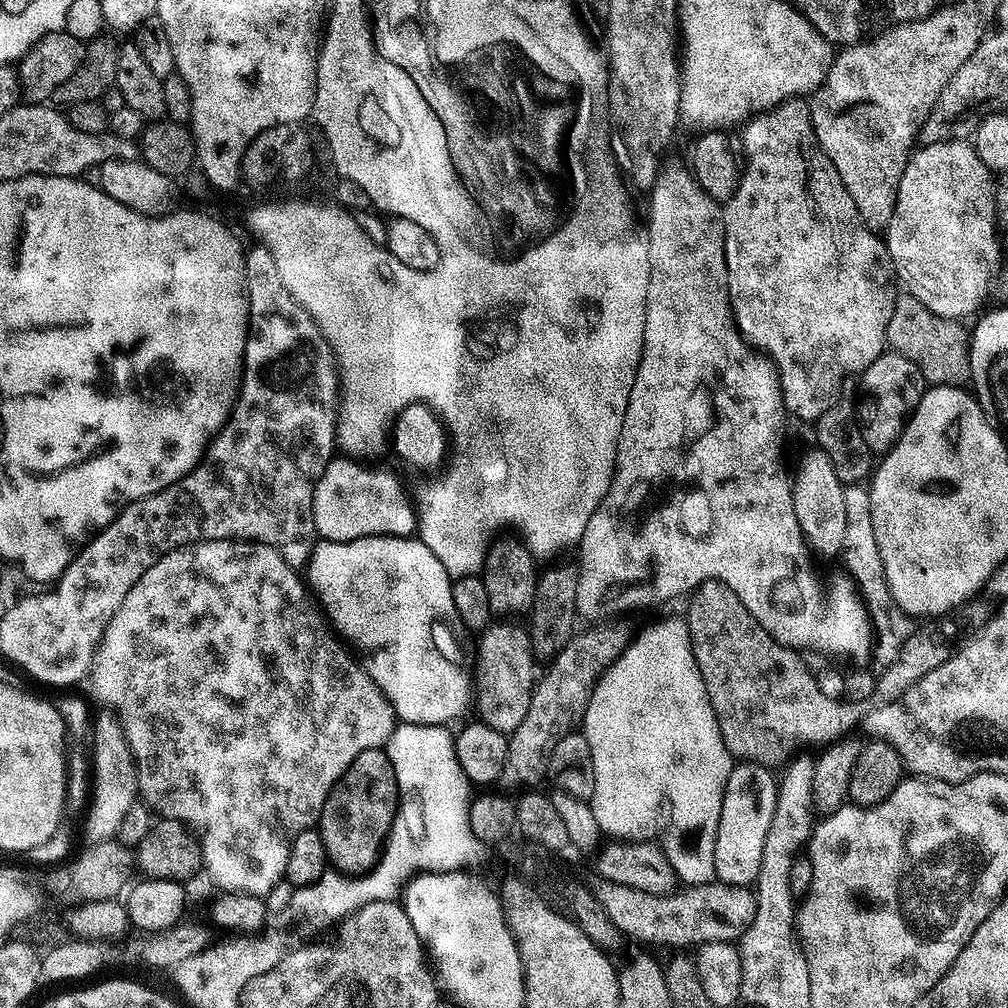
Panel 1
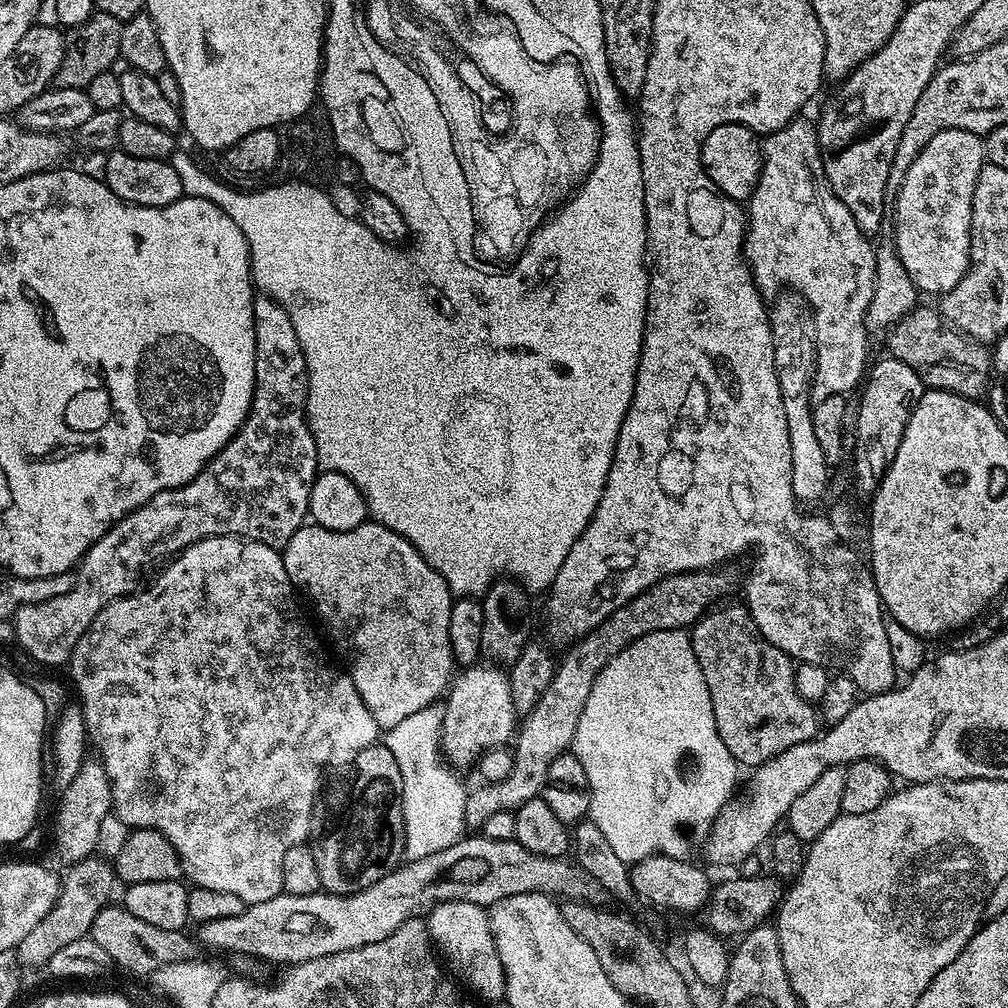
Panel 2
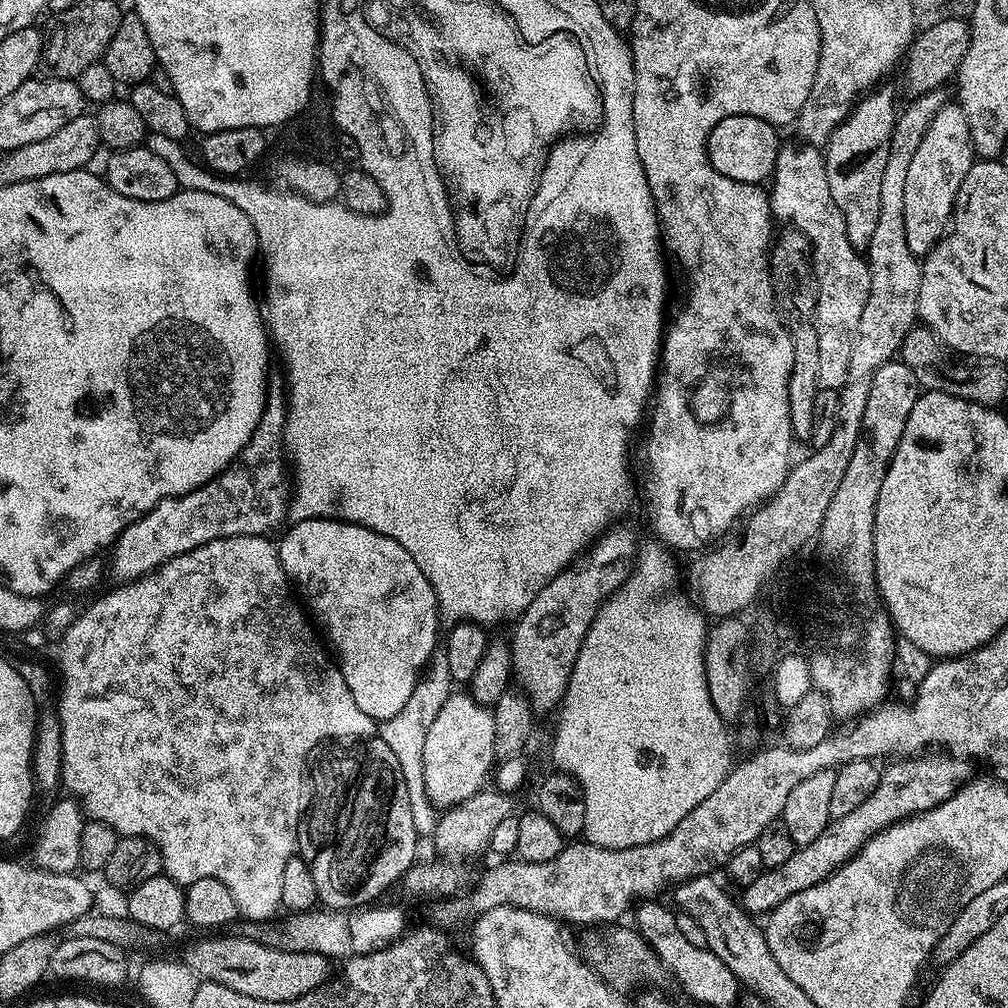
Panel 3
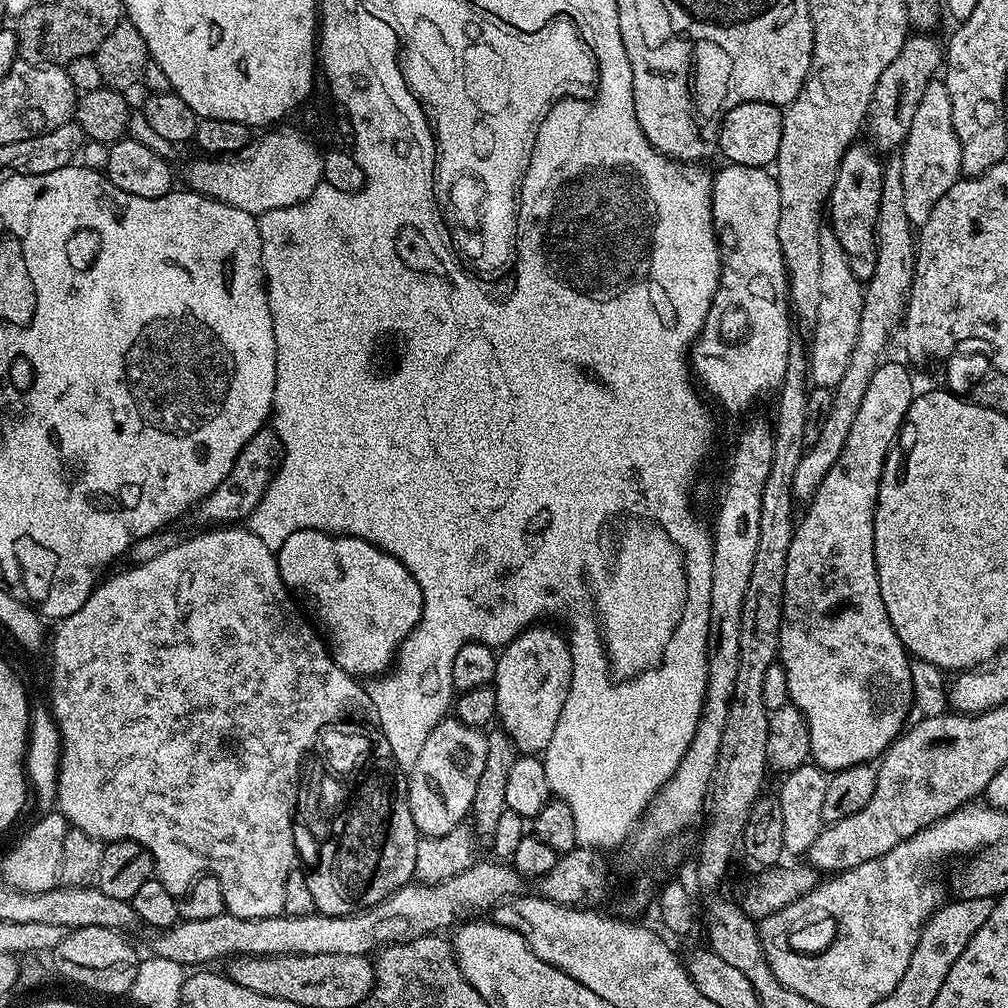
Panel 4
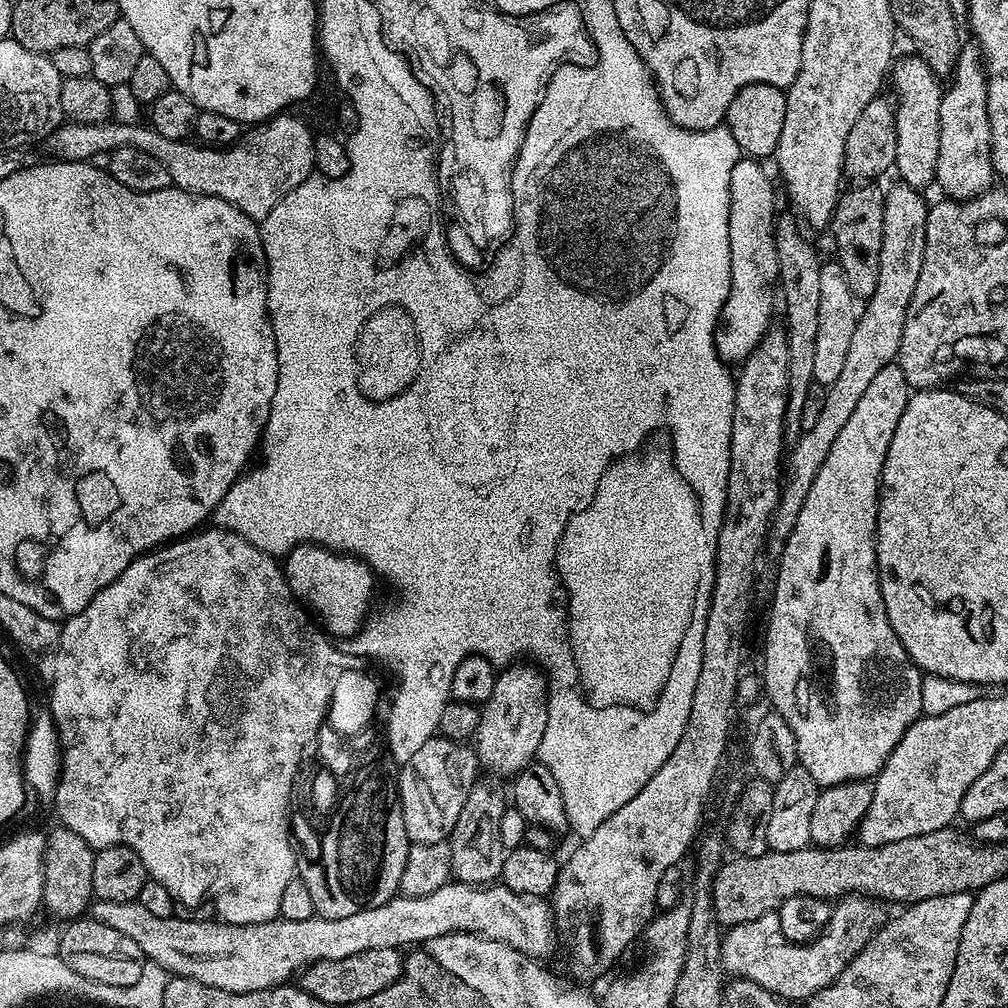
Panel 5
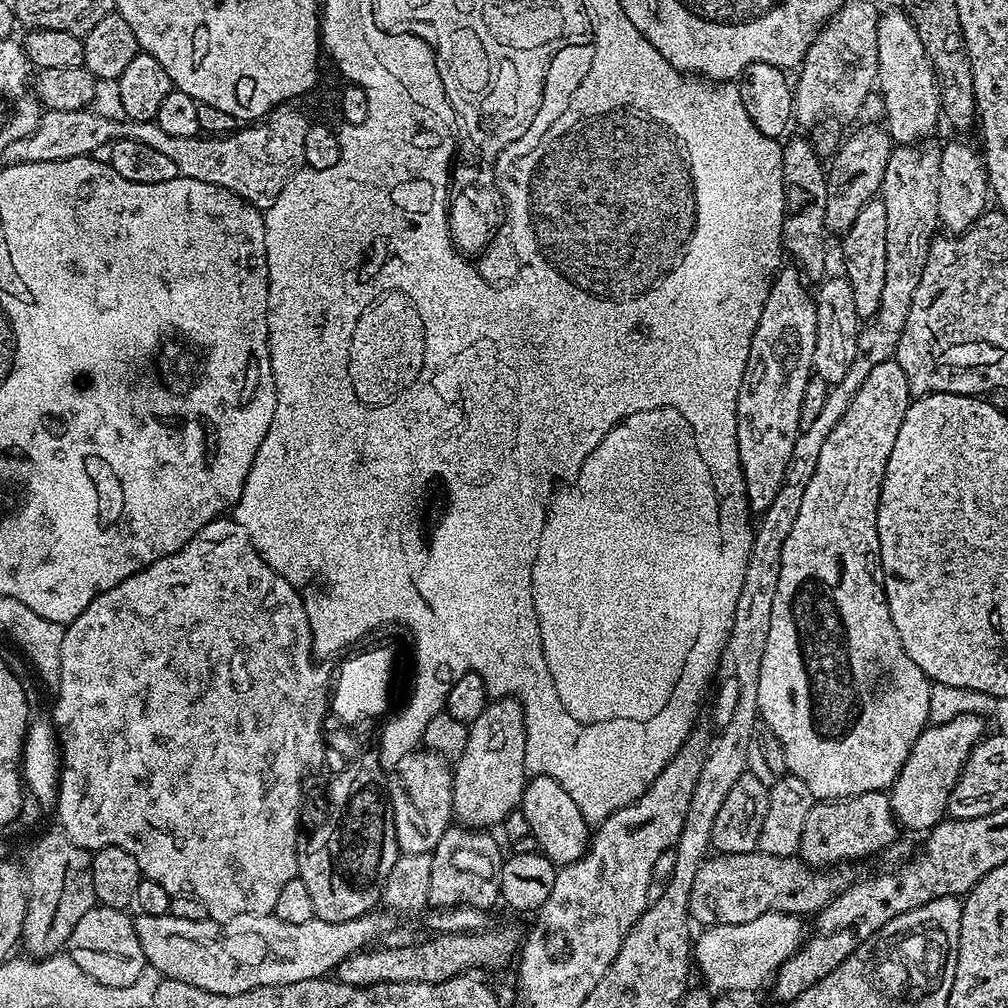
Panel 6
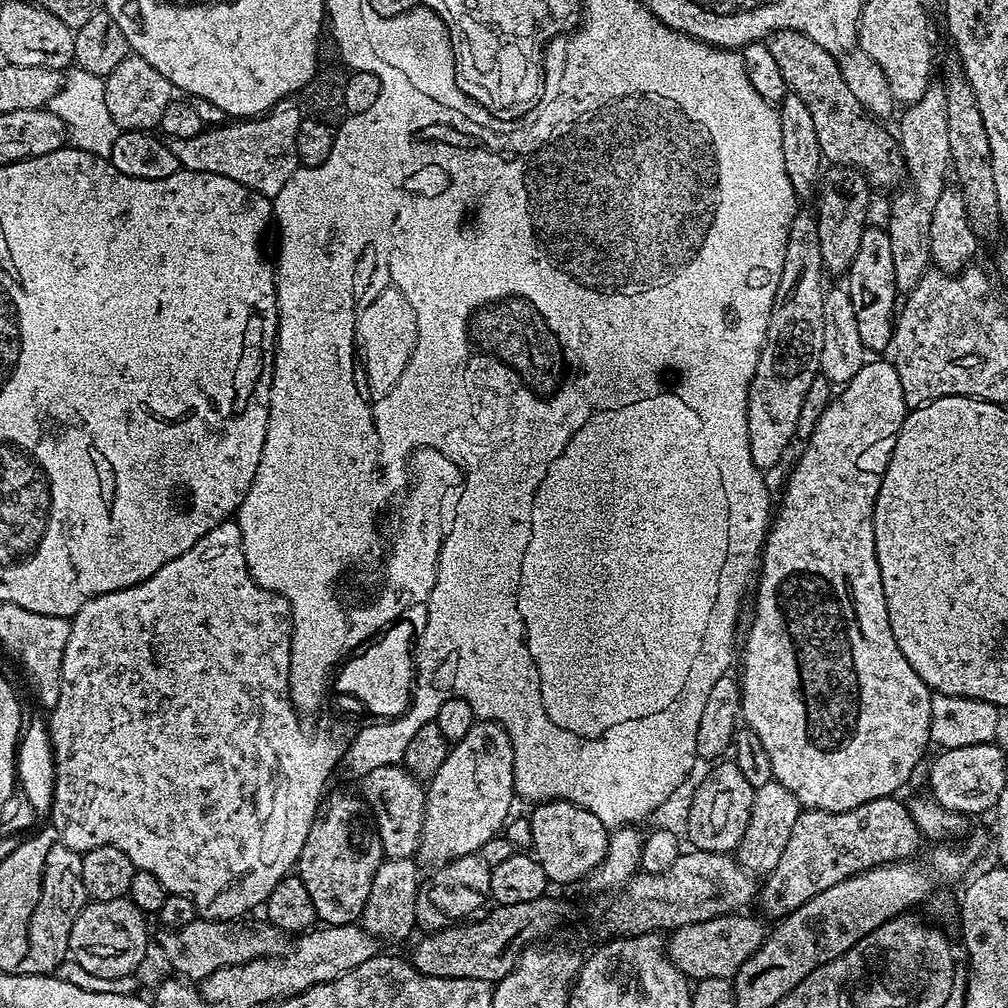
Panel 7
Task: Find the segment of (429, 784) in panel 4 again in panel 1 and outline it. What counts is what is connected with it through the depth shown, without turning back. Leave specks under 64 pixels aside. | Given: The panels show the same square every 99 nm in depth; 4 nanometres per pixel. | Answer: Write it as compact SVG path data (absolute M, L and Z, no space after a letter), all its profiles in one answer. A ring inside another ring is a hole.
M493 622L479 633L480 645L476 648L476 672L474 668L474 712L478 715L479 723L488 724L494 730L510 734L518 730L522 718L526 718L526 710L530 710L530 698L534 687L532 676L532 643L528 641L528 633L523 627L514 628L510 622Z

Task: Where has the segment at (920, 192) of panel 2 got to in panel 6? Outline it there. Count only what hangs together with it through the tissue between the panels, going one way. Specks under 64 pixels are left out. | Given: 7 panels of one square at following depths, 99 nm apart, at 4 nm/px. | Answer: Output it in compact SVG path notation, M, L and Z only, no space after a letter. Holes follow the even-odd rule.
M904 11L884 12L878 22L878 96L884 99L884 116L888 135L892 138L893 145L915 146L927 141L928 136L936 128L936 123L941 123L942 113L940 99L934 82L934 74L930 62L926 58L926 50L922 50L922 38L918 38L918 30Z

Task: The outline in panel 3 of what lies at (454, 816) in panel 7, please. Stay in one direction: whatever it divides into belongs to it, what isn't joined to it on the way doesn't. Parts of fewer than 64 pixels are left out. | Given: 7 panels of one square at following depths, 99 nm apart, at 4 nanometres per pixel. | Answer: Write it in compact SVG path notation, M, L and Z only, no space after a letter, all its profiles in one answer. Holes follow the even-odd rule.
M609 527L586 554L573 560L550 583L542 586L538 598L534 598L515 621L516 630L510 638L512 675L532 703L533 713L548 712L563 701L568 693L574 662L598 610L619 593L630 575L629 569L624 569L624 563L637 555L636 536L628 528L616 527Z

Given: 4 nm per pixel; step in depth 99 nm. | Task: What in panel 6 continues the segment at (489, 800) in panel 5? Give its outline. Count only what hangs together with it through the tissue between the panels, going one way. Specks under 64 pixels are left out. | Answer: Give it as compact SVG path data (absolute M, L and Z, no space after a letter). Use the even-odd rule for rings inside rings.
M449 826L432 849L429 905L433 909L455 908L461 904L491 910L500 900L500 844L488 830Z

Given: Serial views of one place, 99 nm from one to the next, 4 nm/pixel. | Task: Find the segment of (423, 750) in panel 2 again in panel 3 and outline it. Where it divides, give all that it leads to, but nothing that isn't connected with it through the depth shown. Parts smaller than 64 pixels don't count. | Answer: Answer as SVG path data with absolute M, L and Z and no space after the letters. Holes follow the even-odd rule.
M442 654L433 655L424 669L420 681L414 686L414 694L410 694L406 706L402 706L396 719L387 721L386 739L390 750L398 757L398 766L402 766L402 778L406 778L406 790L413 794L410 798L410 814L414 814L414 826L421 837L431 837L436 831L438 809L427 796L420 794L424 790L424 767L422 766L422 746L426 746L426 734L430 730L430 722L442 710L442 702L451 696L454 691L454 682L448 673L446 658Z

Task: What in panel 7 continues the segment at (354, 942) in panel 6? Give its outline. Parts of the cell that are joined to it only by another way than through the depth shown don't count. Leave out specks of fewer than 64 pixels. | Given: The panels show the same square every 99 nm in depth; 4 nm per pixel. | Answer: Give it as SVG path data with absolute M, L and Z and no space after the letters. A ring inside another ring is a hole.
M198 918L185 928L165 931L165 936L160 940L160 948L165 958L172 963L176 971L173 973L192 982L203 982L208 976L226 967L237 967L268 957L283 957L289 951L290 944L284 941L287 940L285 933L279 932L272 924L261 922L253 928L243 928L240 924L243 923Z

